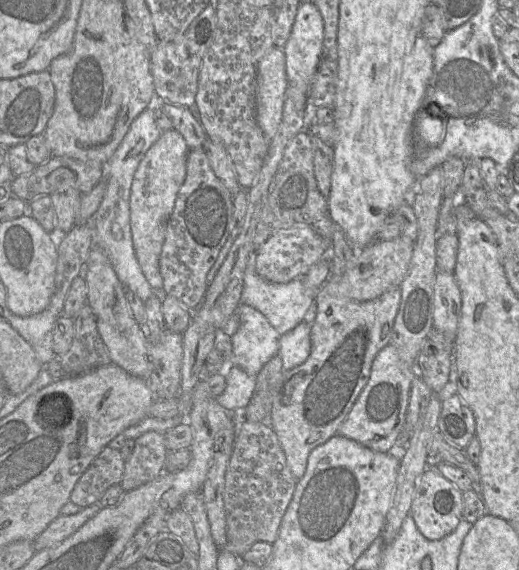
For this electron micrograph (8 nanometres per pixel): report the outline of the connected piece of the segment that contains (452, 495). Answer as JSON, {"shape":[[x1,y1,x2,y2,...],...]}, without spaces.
{"shape":[[437,467,426,468,417,483,410,514,426,539,440,540,451,534,463,519,463,492,442,476]]}

